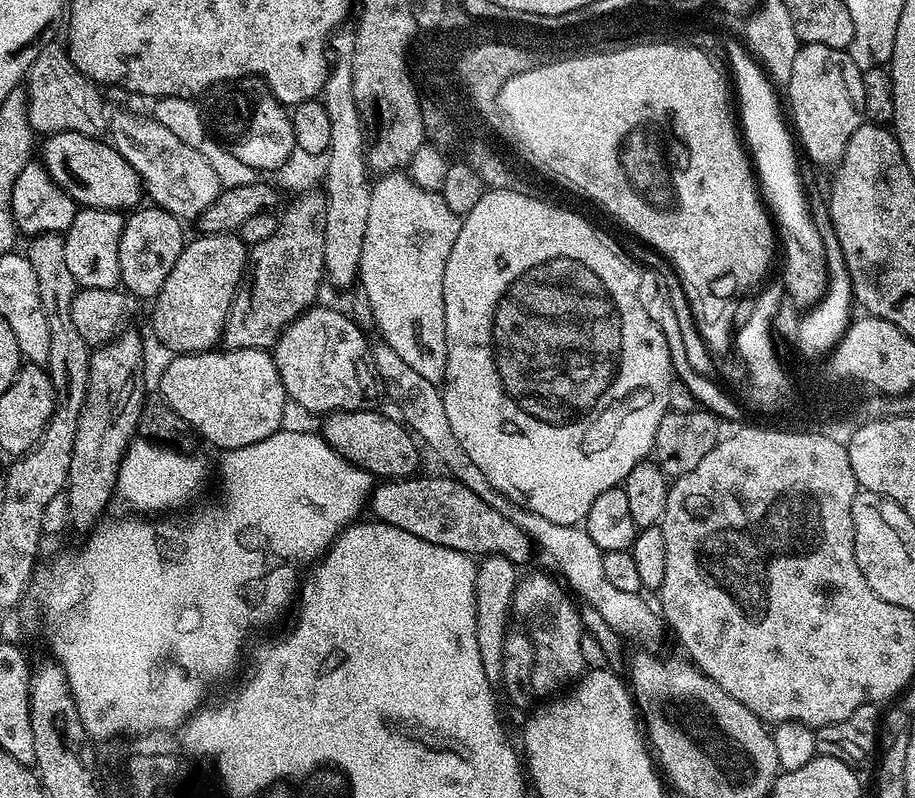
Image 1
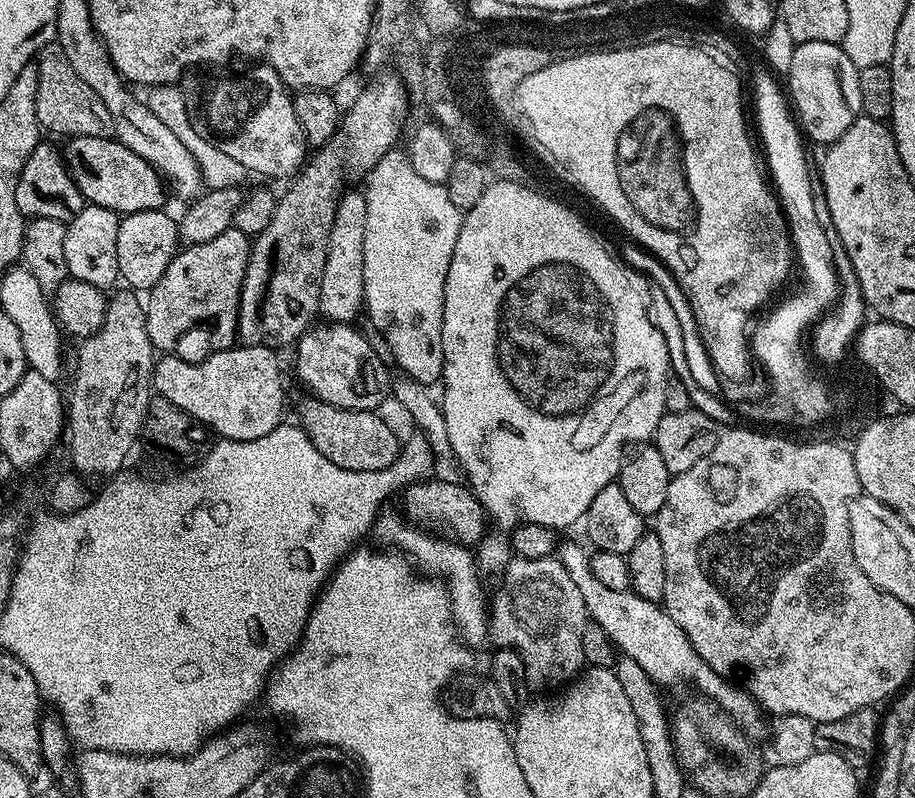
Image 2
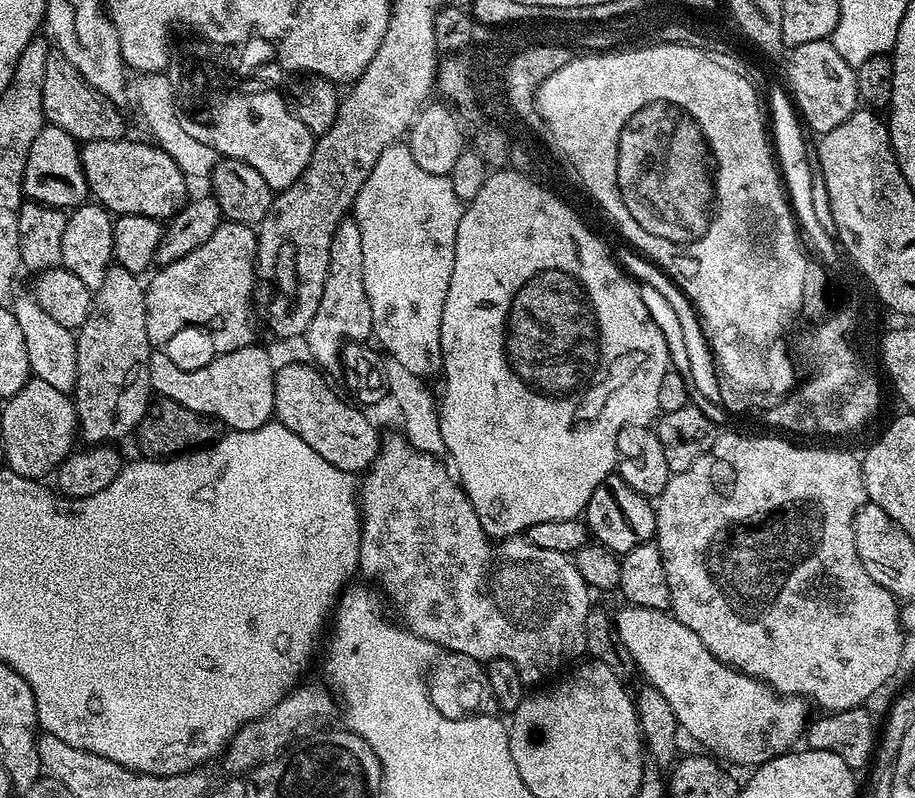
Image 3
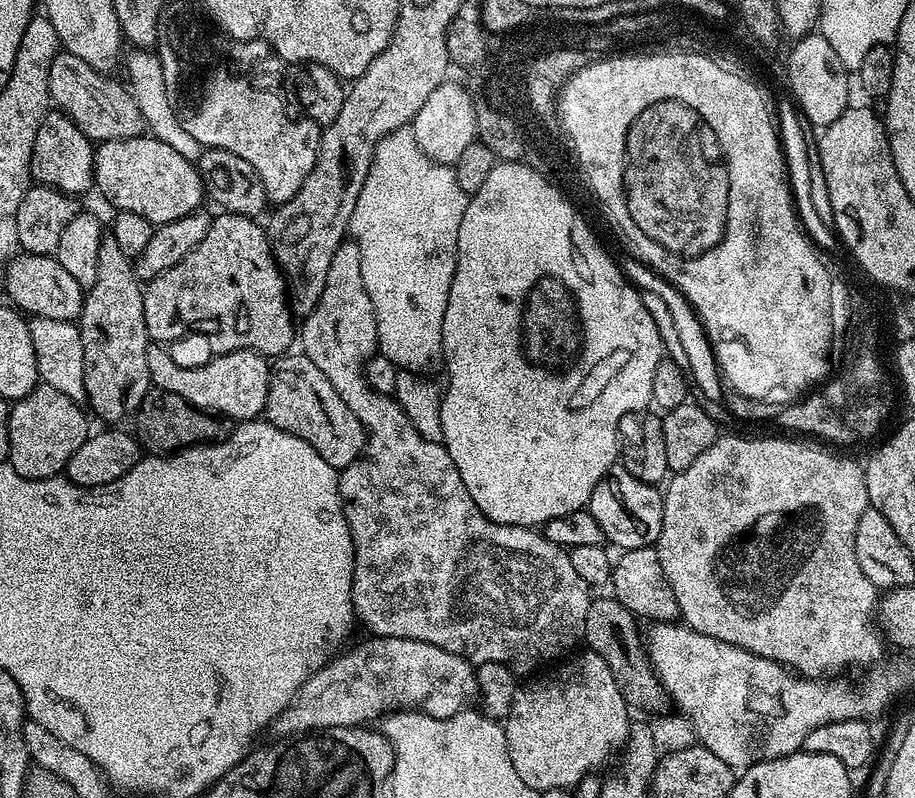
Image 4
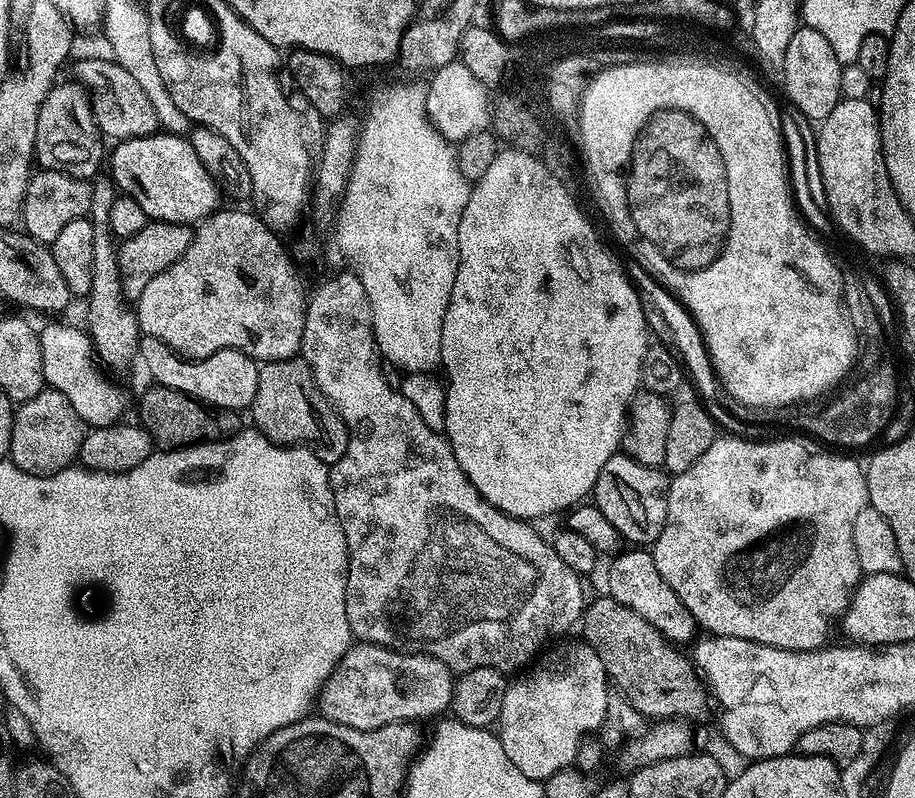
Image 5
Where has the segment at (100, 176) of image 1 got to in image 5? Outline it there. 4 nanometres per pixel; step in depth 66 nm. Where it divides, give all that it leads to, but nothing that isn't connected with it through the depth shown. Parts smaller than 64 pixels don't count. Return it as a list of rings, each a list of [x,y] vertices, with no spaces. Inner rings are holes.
[[[157,130],[150,136],[139,136],[133,140],[122,140],[111,149],[112,172],[110,179],[123,195],[133,200],[147,214],[149,221],[161,220],[171,224],[186,224],[195,226],[217,211],[216,196],[218,189],[210,178],[206,166],[198,162],[198,154],[194,154],[191,139],[184,136],[174,136],[171,132]]]

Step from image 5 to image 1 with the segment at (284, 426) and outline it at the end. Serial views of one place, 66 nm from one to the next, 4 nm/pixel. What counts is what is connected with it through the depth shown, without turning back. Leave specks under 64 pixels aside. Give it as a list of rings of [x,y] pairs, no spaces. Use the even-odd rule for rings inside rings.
[[[376,410],[330,412],[323,417],[322,435],[326,443],[356,467],[376,478],[412,478],[420,464],[421,445],[399,419],[391,420]]]

